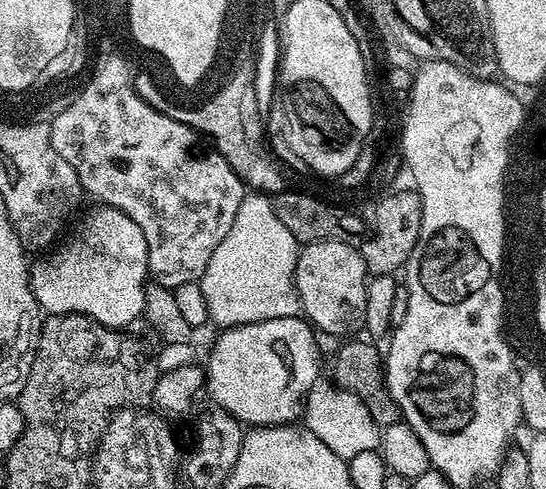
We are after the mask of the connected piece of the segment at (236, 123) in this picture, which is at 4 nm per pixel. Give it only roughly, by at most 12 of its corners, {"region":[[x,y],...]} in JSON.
{"region":[[141,72],[153,108],[212,138],[248,191],[274,196],[284,167],[252,84],[231,76],[200,106],[174,106]]}

